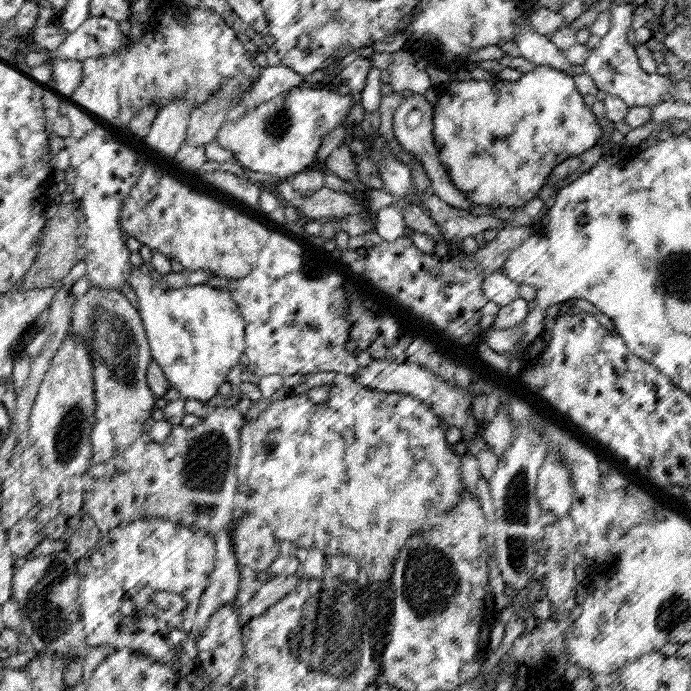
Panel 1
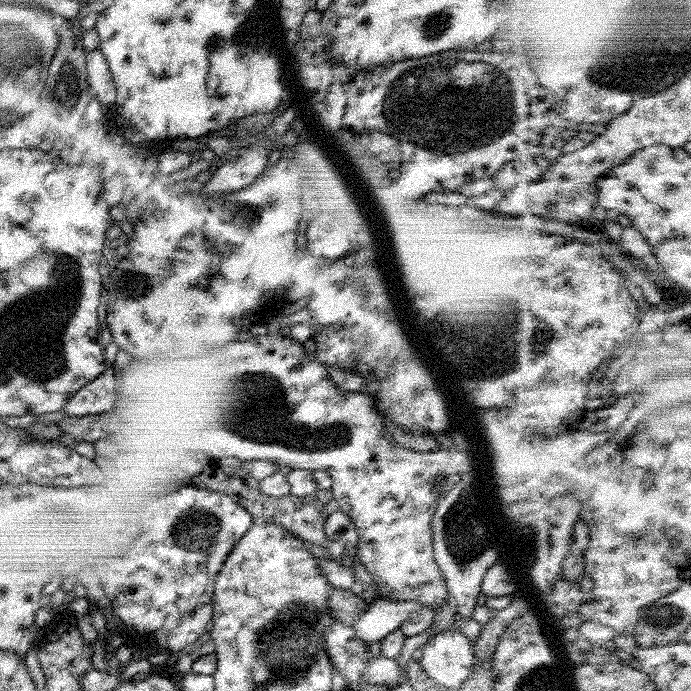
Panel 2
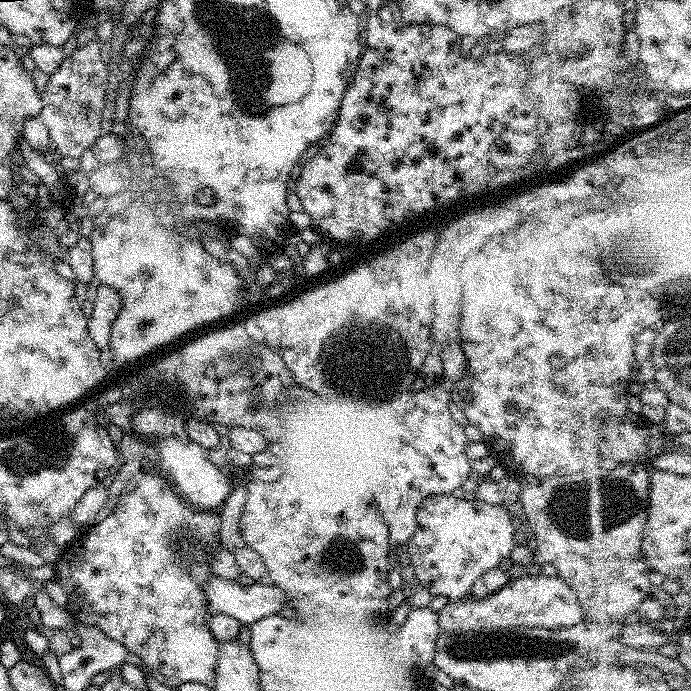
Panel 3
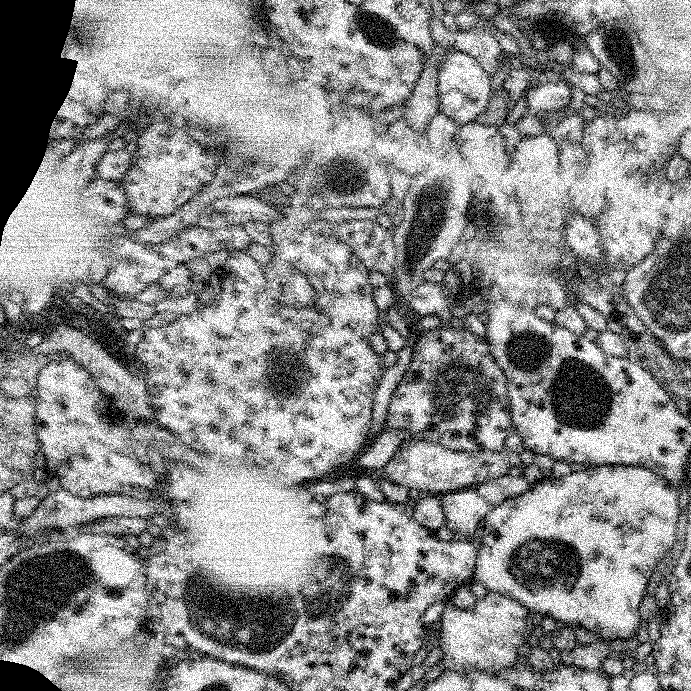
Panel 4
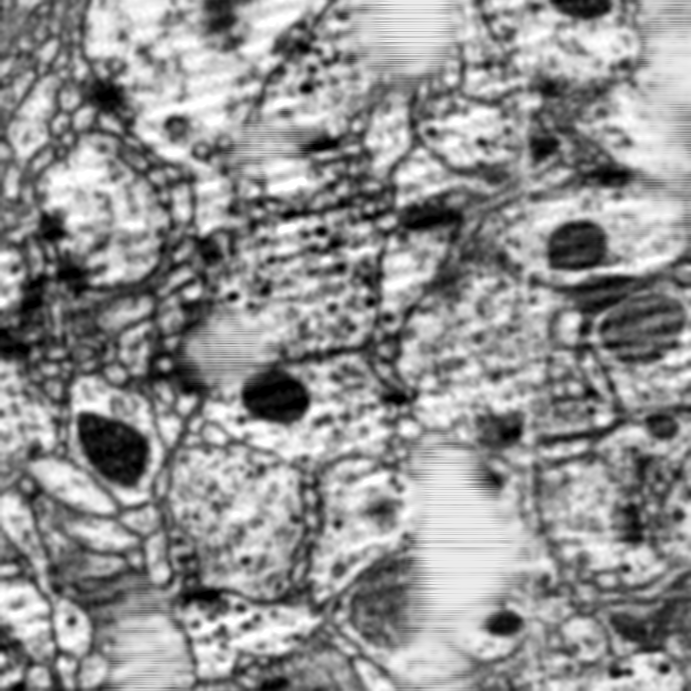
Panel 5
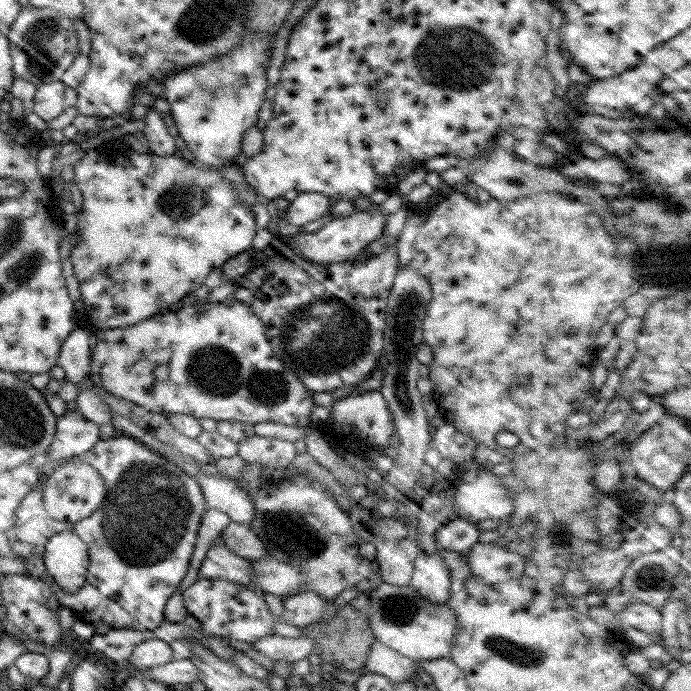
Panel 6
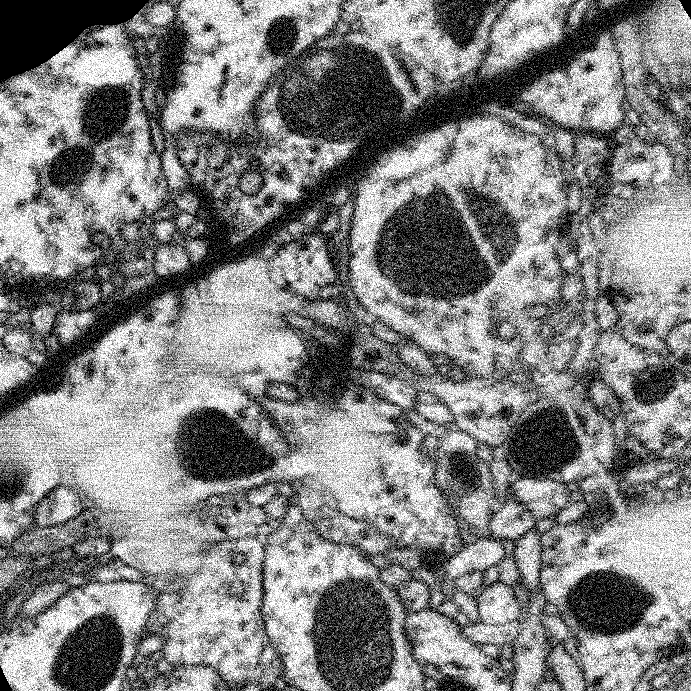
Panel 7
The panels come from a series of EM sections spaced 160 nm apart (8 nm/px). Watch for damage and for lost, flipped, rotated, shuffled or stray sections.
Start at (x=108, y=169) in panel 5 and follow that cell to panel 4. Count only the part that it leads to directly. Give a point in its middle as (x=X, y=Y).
(x=581, y=548)

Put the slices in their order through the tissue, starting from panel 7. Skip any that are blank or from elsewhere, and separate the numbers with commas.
7, 2, 4, 6, 3, 1, 5

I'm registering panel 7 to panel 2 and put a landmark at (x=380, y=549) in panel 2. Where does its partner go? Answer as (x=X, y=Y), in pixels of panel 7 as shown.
(x=391, y=530)

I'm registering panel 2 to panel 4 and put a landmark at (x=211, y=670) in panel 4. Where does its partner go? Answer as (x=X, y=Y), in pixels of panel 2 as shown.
(x=452, y=34)

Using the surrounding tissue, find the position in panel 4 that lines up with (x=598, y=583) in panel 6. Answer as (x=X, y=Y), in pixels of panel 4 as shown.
(x=264, y=59)

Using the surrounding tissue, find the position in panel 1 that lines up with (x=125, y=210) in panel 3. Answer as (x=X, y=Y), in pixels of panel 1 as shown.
(x=591, y=126)

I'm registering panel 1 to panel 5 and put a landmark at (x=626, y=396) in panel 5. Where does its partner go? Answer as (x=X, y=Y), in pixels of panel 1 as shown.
(x=266, y=607)

